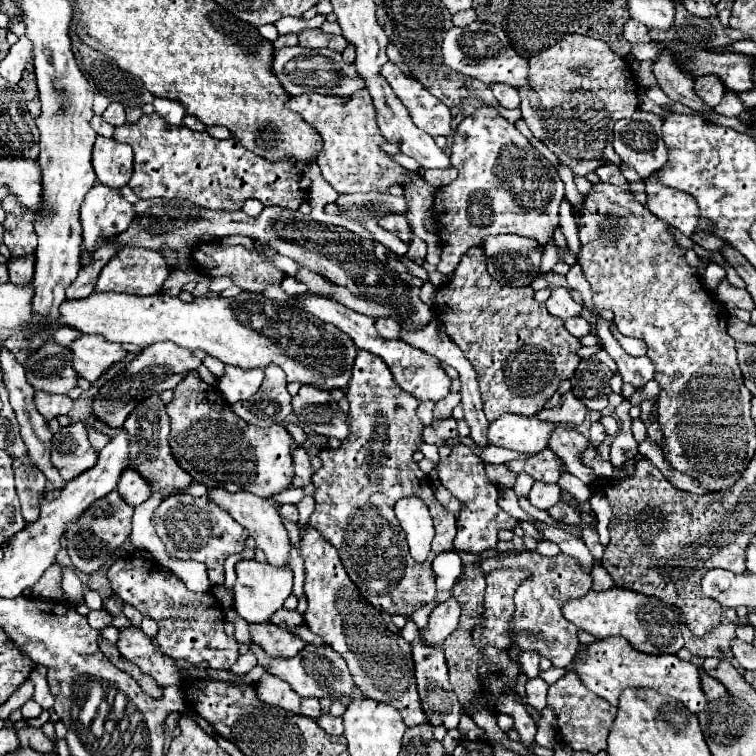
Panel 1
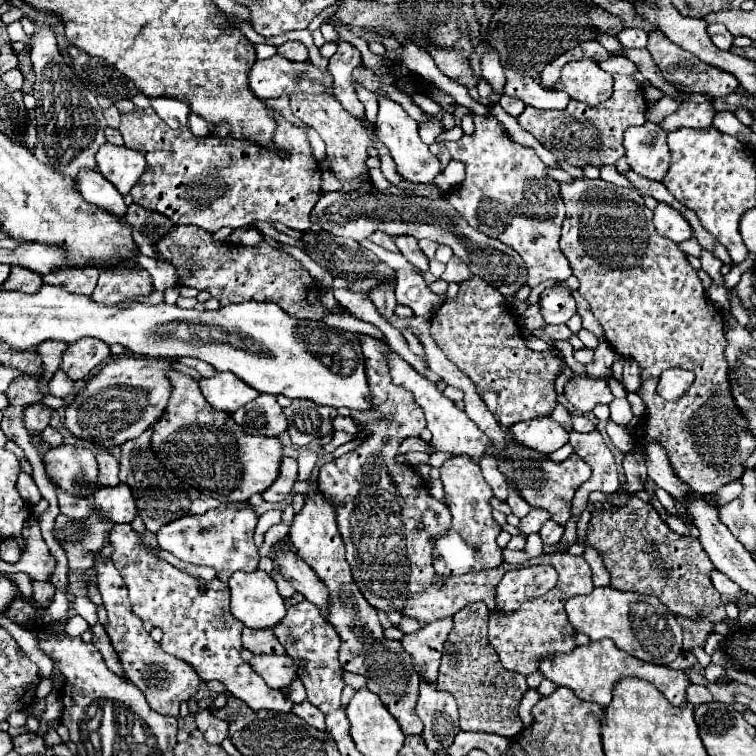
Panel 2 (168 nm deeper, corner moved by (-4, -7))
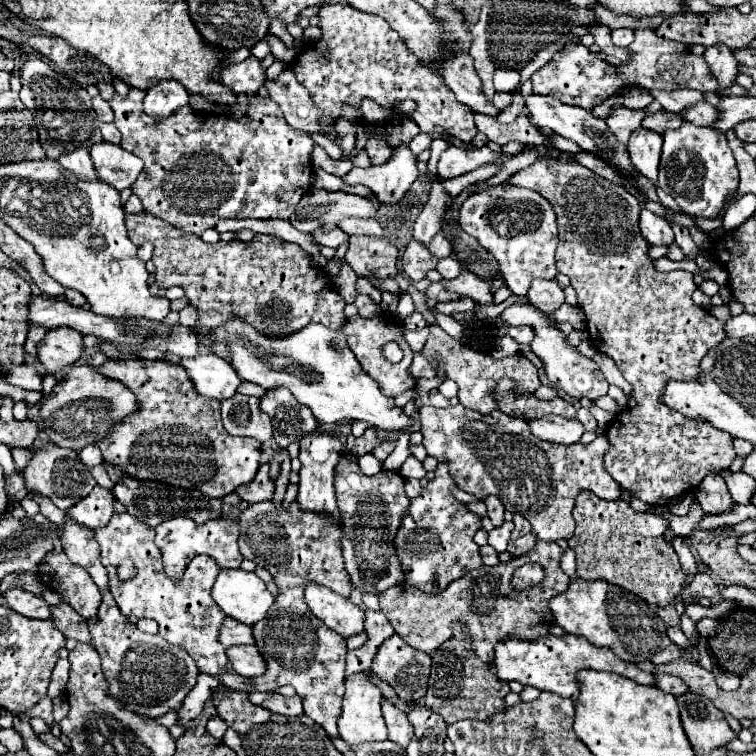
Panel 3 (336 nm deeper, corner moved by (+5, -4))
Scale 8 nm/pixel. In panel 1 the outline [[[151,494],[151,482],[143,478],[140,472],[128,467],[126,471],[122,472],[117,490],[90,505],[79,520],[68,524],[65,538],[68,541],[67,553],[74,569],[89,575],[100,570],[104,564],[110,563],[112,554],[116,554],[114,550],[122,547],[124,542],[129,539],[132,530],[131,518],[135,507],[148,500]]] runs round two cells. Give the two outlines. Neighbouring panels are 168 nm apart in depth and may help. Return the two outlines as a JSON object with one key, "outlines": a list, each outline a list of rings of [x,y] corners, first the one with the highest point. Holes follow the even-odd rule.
{"outlines":[[[[126,468],[118,482],[117,492],[131,507],[137,507],[151,496],[151,482],[140,472]]],[[[117,490],[108,493],[107,496],[90,505],[86,512],[82,513],[79,520],[68,524],[65,538],[68,541],[67,553],[72,561],[74,569],[83,574],[92,574],[106,563],[111,562],[114,550],[122,547],[129,539],[132,530],[131,518],[135,512],[135,507],[127,504],[127,501],[119,496]]]]}

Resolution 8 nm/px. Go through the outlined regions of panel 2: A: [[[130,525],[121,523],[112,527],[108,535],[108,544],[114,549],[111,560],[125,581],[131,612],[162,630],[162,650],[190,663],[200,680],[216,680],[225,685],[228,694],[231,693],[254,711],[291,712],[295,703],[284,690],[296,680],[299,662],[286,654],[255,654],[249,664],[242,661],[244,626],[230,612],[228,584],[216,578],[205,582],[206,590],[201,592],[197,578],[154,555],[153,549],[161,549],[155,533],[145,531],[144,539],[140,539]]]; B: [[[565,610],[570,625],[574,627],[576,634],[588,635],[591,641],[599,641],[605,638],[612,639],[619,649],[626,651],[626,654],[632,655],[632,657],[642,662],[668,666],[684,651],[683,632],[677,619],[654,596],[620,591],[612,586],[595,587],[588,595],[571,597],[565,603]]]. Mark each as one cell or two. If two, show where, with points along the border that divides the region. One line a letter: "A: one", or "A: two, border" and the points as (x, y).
A: two, border (249, 663), (249, 666), (269, 686), (283, 691)
B: one

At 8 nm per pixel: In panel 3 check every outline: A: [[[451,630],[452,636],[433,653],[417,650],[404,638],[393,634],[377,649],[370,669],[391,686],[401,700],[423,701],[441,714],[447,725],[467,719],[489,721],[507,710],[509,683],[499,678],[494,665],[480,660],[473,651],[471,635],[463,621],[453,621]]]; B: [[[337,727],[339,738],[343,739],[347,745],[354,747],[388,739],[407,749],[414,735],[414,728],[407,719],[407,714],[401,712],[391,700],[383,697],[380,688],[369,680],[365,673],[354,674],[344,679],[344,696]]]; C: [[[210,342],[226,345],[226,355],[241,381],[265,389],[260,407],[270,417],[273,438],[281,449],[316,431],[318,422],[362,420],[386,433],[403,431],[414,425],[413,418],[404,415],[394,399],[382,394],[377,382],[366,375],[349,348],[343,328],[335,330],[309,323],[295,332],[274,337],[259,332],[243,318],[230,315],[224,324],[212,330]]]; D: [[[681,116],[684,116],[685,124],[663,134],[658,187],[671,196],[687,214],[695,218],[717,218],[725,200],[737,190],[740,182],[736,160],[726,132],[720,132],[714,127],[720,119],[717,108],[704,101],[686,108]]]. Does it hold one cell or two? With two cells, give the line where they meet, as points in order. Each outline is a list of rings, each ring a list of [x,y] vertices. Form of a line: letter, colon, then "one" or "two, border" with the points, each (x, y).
A: two, border (430, 653), (431, 664), (423, 700)
B: two, border (384, 697), (380, 702), (380, 708), (387, 728), (388, 738)
C: two, border (265, 390), (277, 387), (286, 388), (313, 413), (318, 421)
D: two, border (686, 121), (691, 121), (696, 125), (713, 127)

